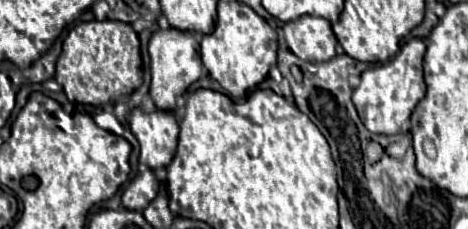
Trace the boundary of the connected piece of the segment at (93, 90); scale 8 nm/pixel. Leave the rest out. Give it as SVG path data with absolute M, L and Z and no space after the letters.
M89 21L73 27L63 41L63 51L57 59L55 81L63 87L71 103L101 107L127 93L133 93L143 83L143 61L139 37L129 23L121 21Z

